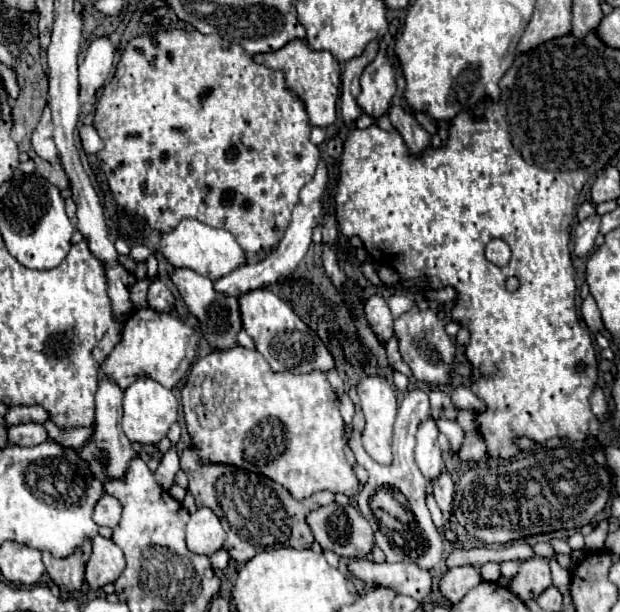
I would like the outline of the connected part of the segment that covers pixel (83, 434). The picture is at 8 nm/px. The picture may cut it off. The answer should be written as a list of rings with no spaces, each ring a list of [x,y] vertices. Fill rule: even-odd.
[[[47,420],[43,426],[47,428],[49,438],[53,442],[57,442],[61,446],[75,448],[75,450],[83,448],[91,440],[91,436],[93,436],[93,424],[91,426],[83,426],[83,428],[59,428],[51,420]]]

